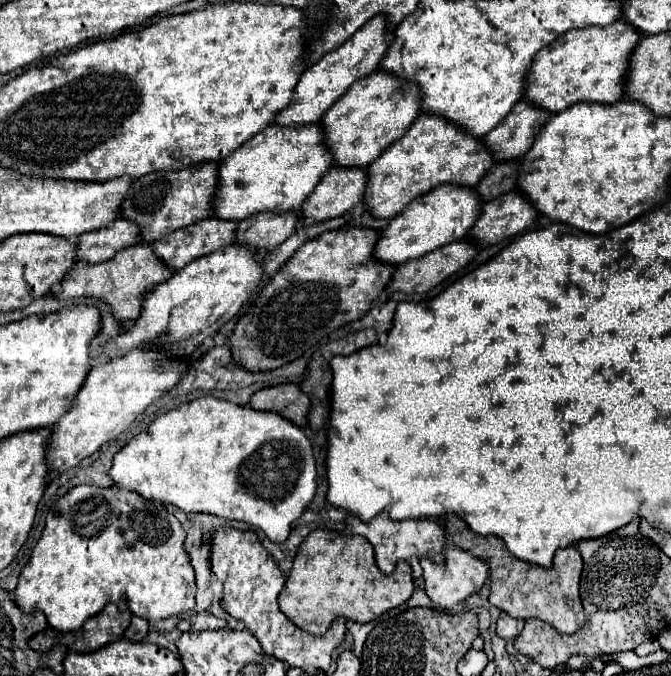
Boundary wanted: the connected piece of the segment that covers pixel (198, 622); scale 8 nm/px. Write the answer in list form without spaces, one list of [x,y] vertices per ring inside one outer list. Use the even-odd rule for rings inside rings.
[[[198,613],[192,617],[192,629],[194,631],[204,631],[204,629],[222,629],[226,627],[226,621],[214,617],[212,613]]]

